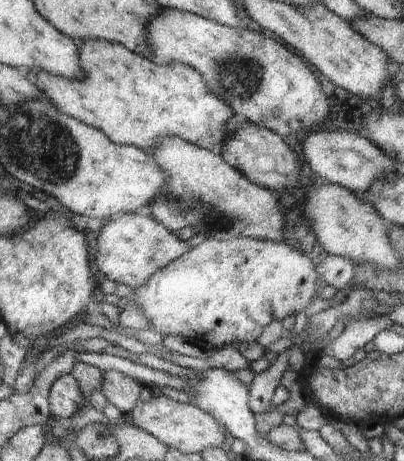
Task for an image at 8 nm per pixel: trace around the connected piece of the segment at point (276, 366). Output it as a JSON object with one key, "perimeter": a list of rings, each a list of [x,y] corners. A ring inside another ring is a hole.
{"perimeter":[[[289,349],[278,355],[264,371],[253,374],[248,383],[248,406],[252,413],[263,413],[270,408],[269,401],[276,386],[281,383],[281,374],[287,365]]]}

